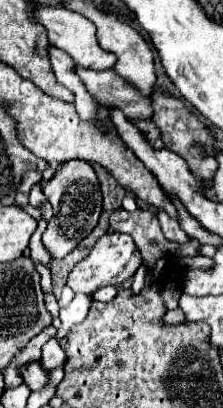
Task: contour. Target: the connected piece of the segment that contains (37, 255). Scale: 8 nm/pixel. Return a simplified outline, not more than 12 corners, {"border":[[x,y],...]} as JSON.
{"border":[[45,219],[38,221],[31,237],[31,259],[49,265],[47,253],[41,235],[47,225]]}

